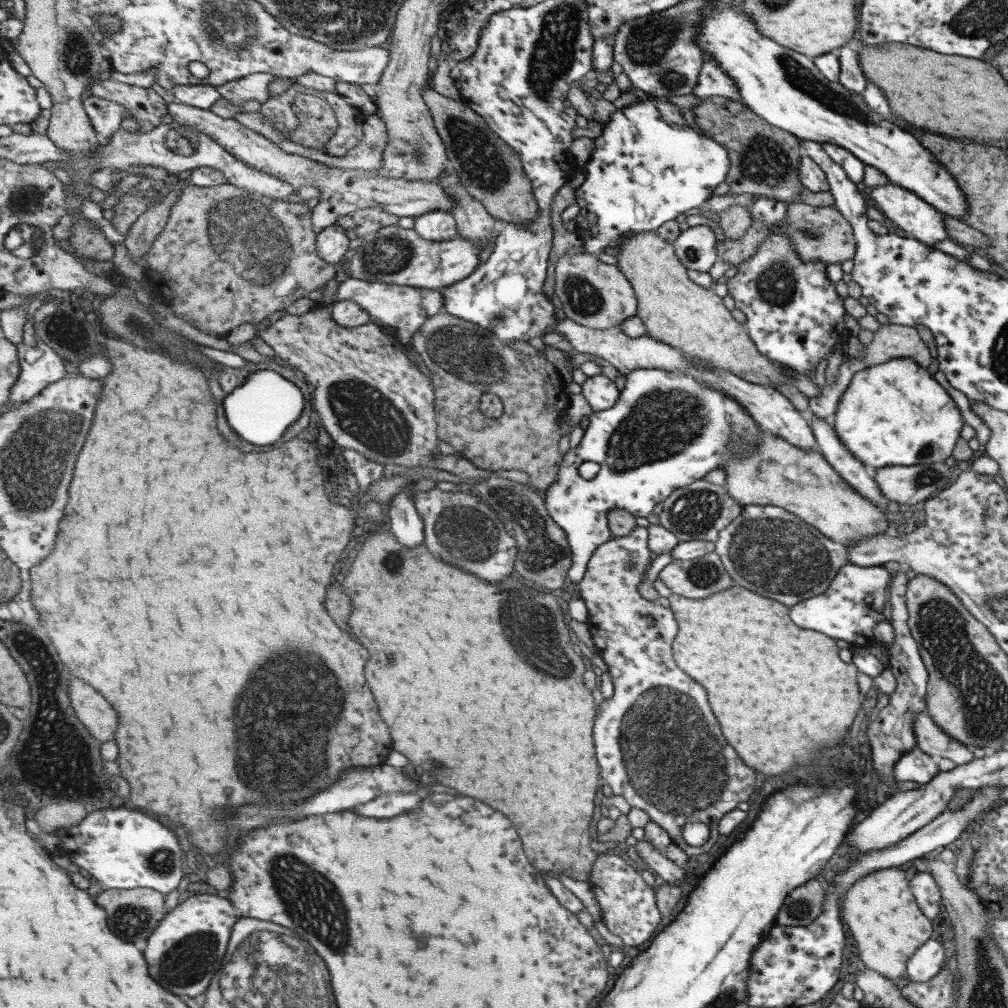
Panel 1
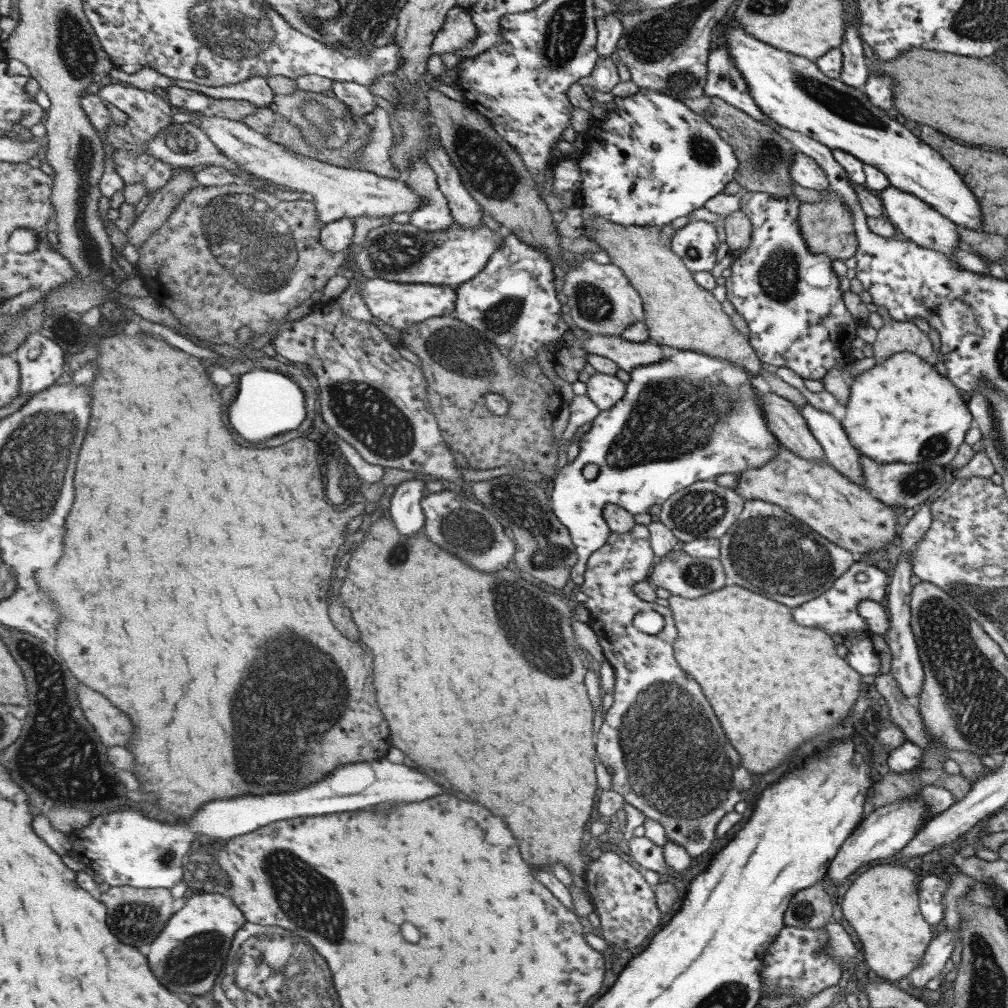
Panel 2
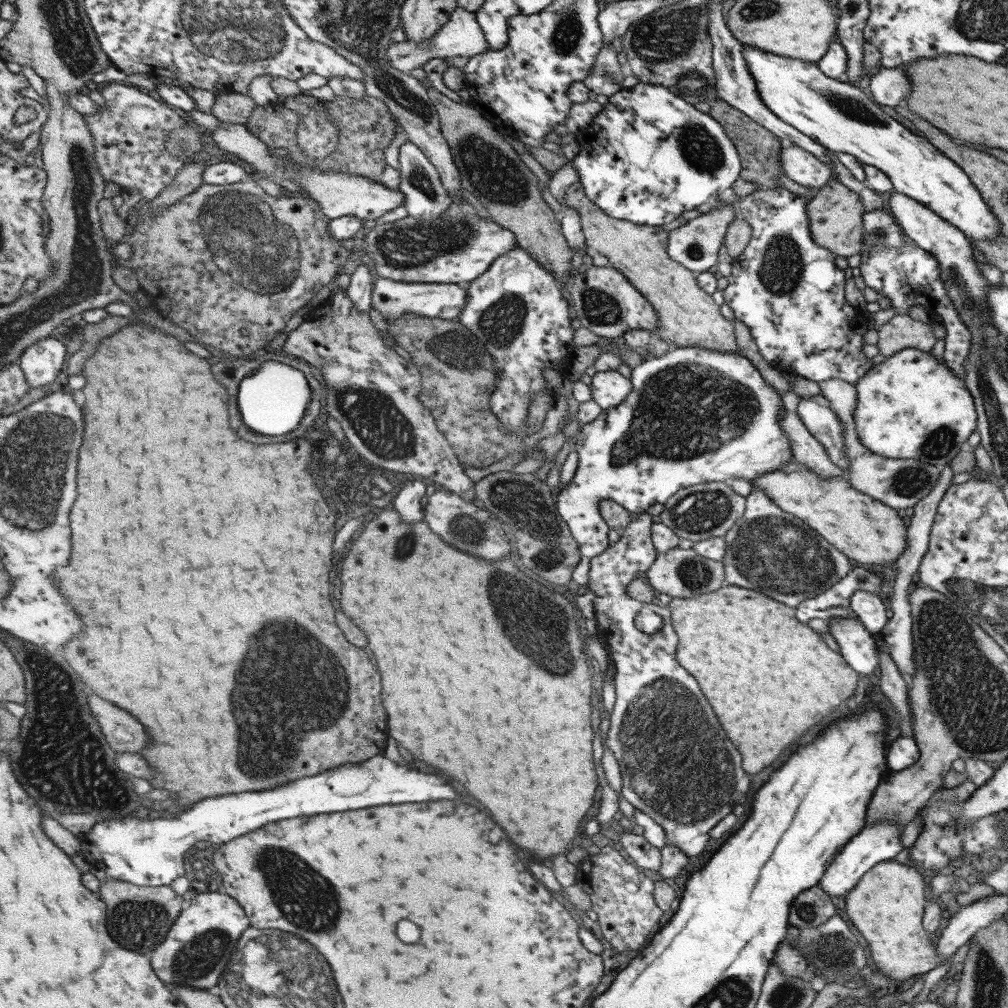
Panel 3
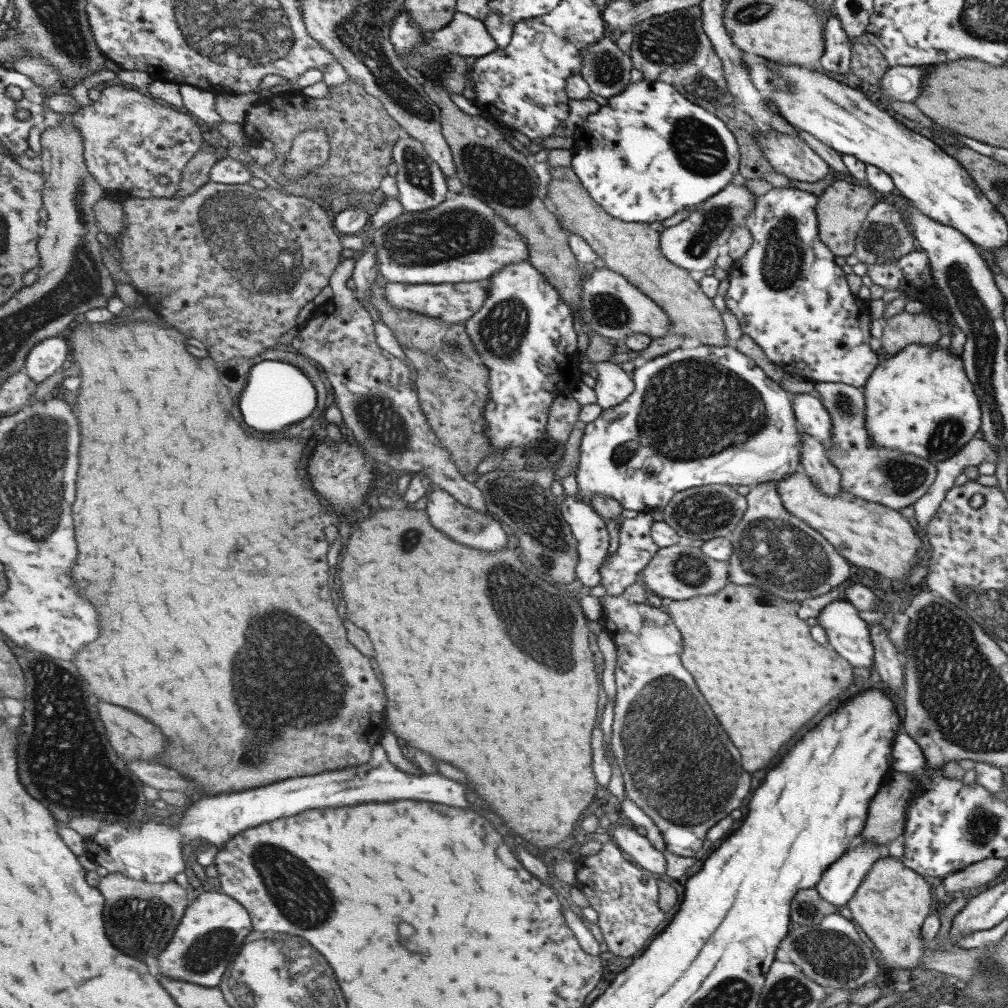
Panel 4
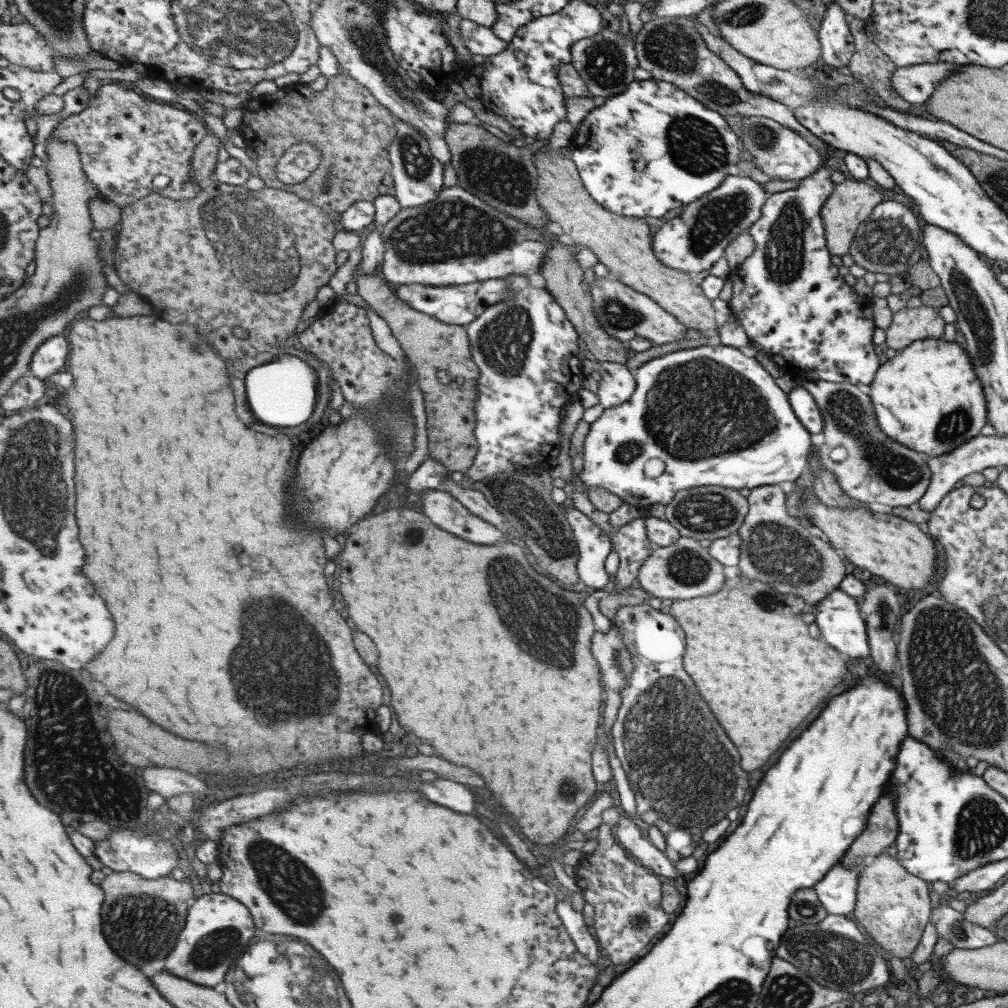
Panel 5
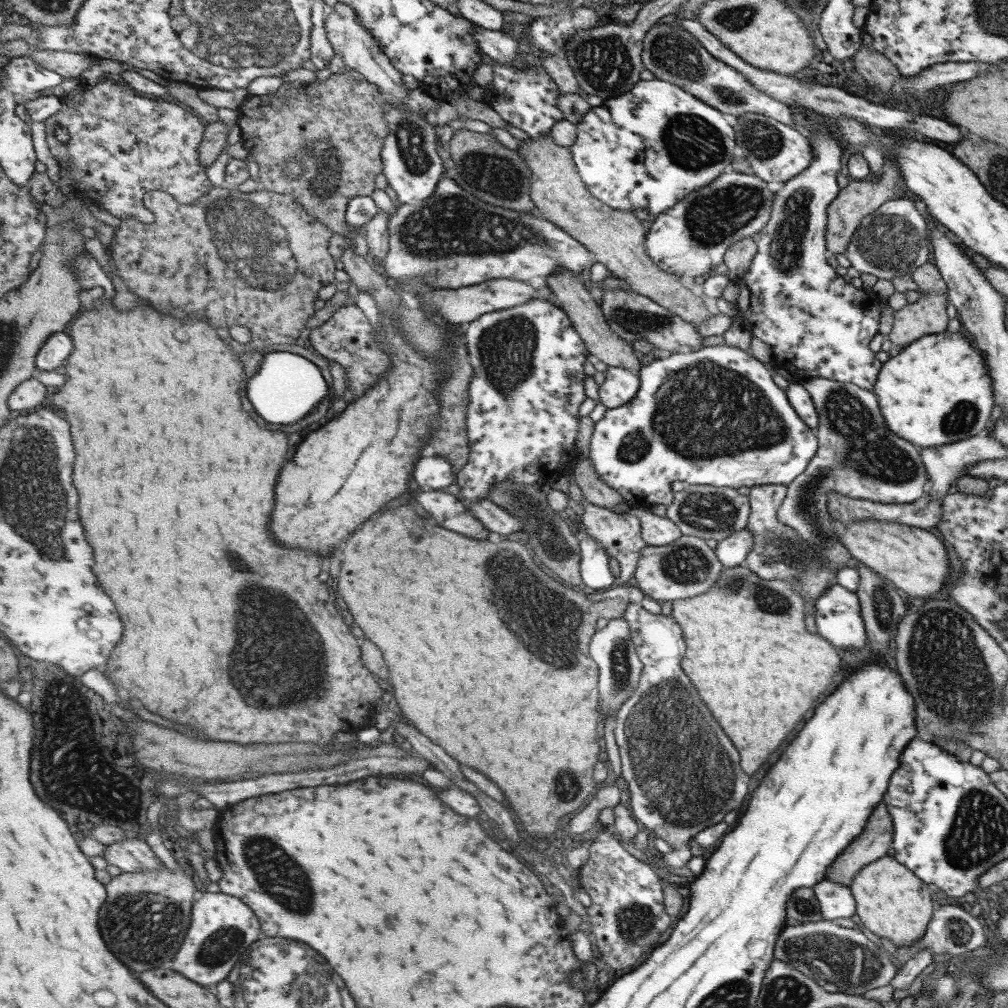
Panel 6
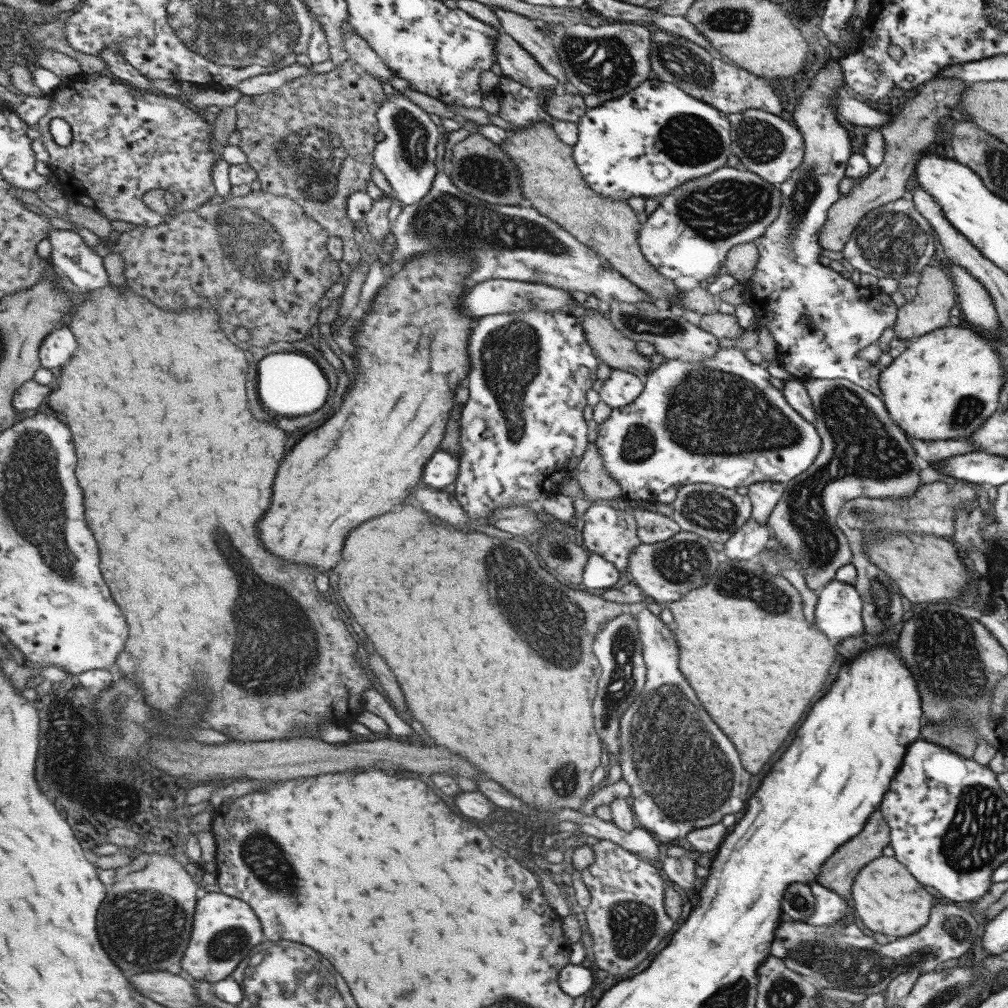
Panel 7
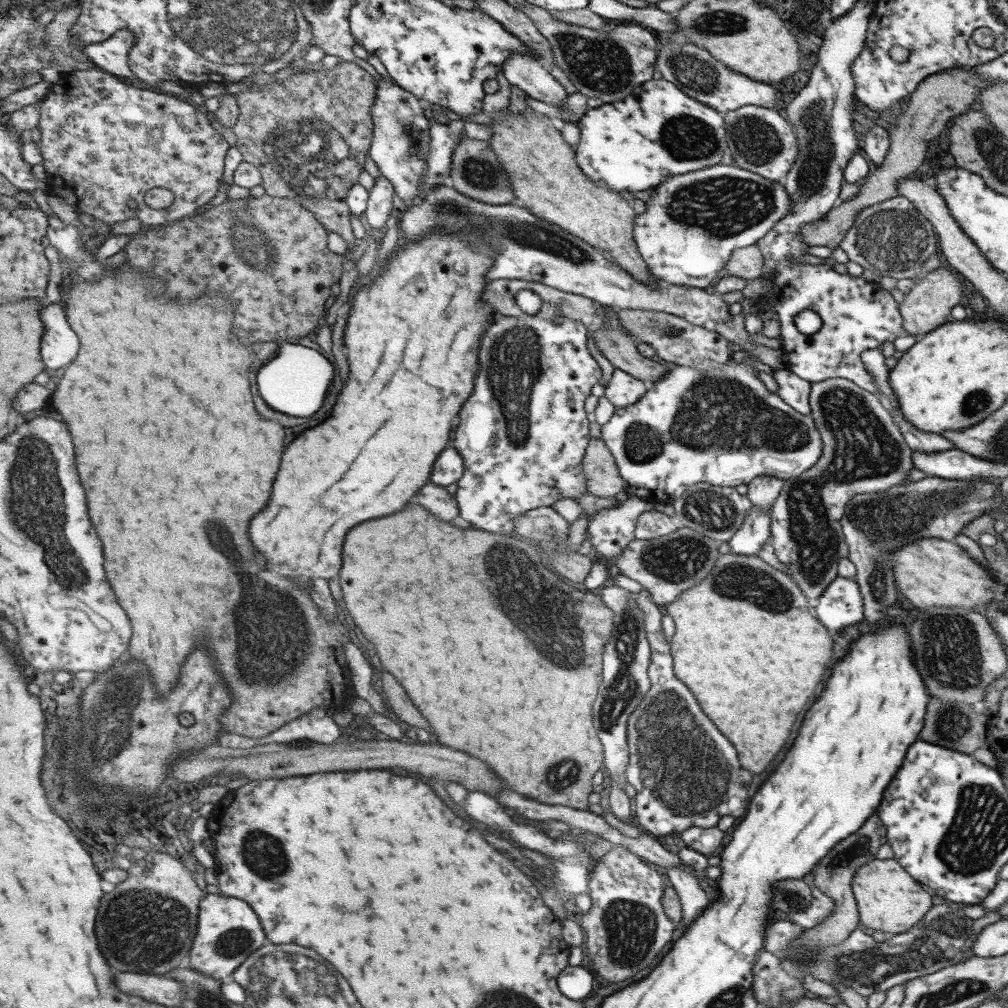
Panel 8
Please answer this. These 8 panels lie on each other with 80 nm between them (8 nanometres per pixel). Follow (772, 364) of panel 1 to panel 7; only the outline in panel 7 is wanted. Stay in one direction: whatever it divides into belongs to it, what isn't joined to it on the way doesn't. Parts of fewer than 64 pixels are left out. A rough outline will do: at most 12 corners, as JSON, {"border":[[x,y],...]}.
{"border":[[551,124],[502,149],[528,205],[669,308],[626,202],[595,192]]}

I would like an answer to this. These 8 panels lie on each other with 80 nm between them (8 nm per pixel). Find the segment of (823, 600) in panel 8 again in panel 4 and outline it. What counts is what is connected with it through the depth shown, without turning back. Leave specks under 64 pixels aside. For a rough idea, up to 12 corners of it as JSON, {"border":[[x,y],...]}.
{"border":[[849,602],[821,610],[817,624],[852,667],[872,664],[868,626]]}

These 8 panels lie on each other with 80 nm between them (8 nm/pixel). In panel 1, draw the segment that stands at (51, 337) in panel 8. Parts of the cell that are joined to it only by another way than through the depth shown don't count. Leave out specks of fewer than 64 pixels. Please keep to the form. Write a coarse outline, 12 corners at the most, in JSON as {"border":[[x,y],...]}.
{"border":[[24,325],[10,410],[69,375],[63,358]]}

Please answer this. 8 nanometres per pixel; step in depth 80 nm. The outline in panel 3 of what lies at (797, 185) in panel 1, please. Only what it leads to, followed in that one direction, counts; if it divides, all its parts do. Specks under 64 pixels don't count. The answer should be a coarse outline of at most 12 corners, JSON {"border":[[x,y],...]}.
{"border":[[725,102],[711,105],[739,178],[777,187],[781,141]]}

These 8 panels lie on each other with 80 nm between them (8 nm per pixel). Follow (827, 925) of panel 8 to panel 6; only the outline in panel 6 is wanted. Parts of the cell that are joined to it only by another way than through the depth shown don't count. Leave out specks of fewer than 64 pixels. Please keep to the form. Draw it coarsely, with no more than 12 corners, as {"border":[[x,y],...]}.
{"border":[[880,802],[863,830],[831,861],[824,879],[850,886],[886,855],[891,817]]}

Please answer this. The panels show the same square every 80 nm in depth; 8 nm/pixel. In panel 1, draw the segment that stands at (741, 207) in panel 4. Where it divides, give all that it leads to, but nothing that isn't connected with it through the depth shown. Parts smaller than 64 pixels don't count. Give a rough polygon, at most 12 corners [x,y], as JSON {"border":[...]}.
{"border":[[707,225],[688,227],[672,242],[686,269],[707,272],[718,259]]}

